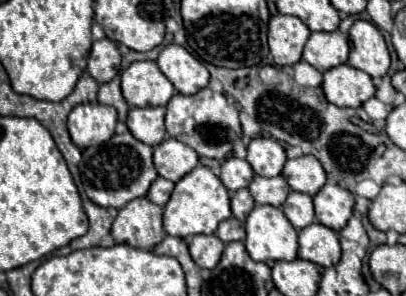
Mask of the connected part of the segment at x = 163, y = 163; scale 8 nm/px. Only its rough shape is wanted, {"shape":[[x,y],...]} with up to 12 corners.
{"shape":[[167,138],[155,146],[157,174],[171,182],[199,166],[197,152]]}

